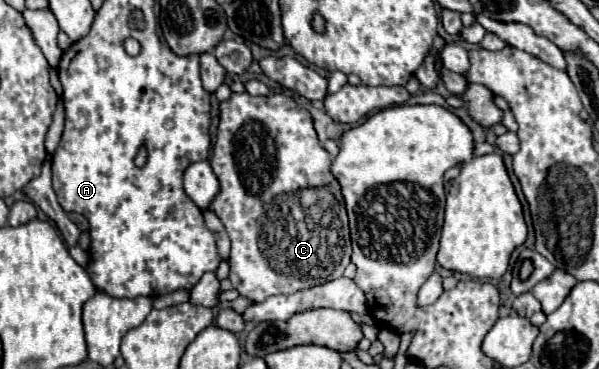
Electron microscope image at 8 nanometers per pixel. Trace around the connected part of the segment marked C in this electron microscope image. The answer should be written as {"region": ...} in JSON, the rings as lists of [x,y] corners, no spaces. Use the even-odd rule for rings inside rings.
{"region":[[[232,93],[228,101],[220,103],[220,125],[210,165],[218,175],[222,187],[216,199],[212,201],[210,209],[220,217],[232,239],[230,281],[240,295],[260,303],[272,295],[296,293],[300,289],[308,289],[342,277],[352,255],[344,199],[338,181],[330,173],[332,159],[316,137],[310,113],[298,107],[292,97],[280,93],[272,97],[252,97],[248,93]],[[304,189],[318,189],[324,195],[328,195],[330,215],[320,215],[318,223],[314,215],[294,217],[290,209],[294,203],[300,201],[296,201],[292,195]]]}

